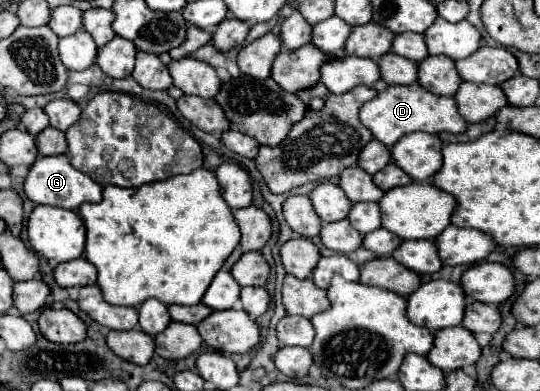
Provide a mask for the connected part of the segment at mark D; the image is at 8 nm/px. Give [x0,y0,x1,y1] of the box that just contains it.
[361,84,465,146]

